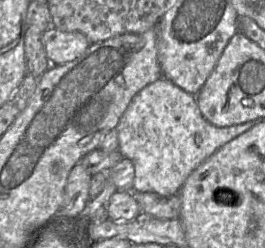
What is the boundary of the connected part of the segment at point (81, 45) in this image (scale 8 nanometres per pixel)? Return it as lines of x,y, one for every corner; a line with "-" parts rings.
55,27
42,33
42,43
52,65
75,60
92,44
81,32
65,32

